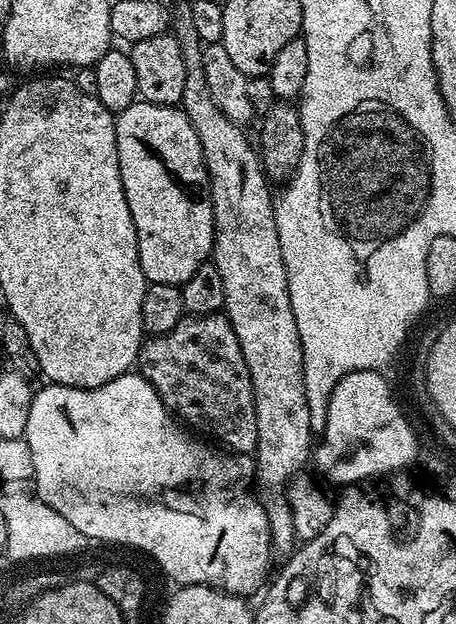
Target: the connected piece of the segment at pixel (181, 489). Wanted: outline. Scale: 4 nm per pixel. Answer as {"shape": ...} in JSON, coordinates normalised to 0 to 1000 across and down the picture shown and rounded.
{"shape":[[[305,598],[261,601],[221,620],[136,620],[129,617],[96,617],[70,636],[66,649],[66,675],[57,702],[66,713],[66,726],[75,732],[75,785],[92,804],[110,809],[171,854],[180,854],[186,865],[221,864],[228,870],[265,870],[272,877],[300,877],[325,889],[342,894],[342,902],[377,928],[388,928],[395,938],[428,938],[434,941],[476,941],[480,947],[502,947],[507,954],[544,957],[550,947],[581,939],[590,926],[588,907],[596,902],[601,878],[592,841],[583,835],[579,811],[568,798],[553,795],[550,774],[557,774],[557,736],[553,729],[524,726],[493,726],[436,702],[419,704],[414,692],[382,670],[379,660],[351,641],[346,630],[320,612]]]}

